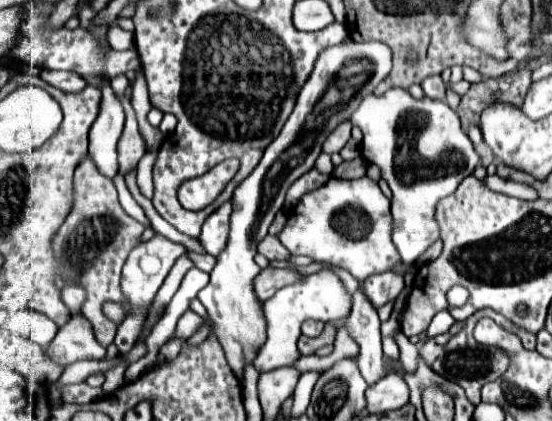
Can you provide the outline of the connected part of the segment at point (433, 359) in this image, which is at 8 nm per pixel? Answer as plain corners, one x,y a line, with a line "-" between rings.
472,315
470,319
462,321
462,323
456,323
452,327
450,333
444,333
444,335
438,335
438,337
432,337
428,339
422,347
420,347
420,357
422,361
438,375
442,375
444,379
450,379
452,383
458,383
468,399
478,405
480,403
480,389
482,385
490,383
490,381
496,381
498,377
504,375
504,371
508,369
508,357
494,349
494,347
484,347
480,343
474,341
472,337
472,329
476,325
476,321
480,319
480,315

